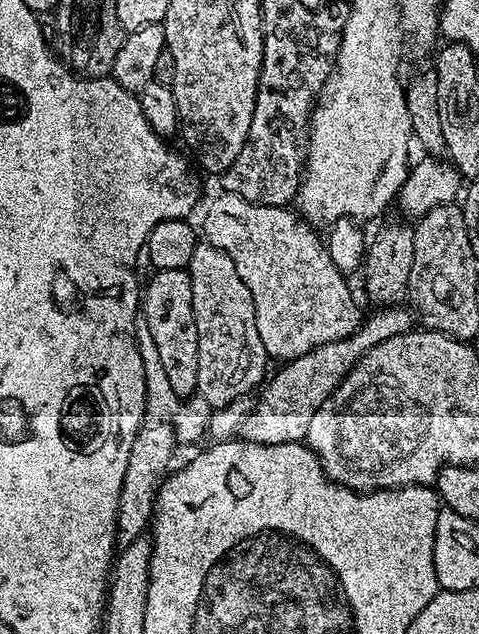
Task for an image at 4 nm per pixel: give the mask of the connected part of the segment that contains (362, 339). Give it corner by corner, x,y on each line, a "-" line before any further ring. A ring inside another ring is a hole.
379,306
371,315
369,312
363,318
362,326
347,339
313,347
310,354
283,362
279,366
282,368
275,373
274,380
272,375
269,382
261,388
263,391
258,403
256,399
250,412
244,417
241,438
247,443
260,445
303,442
308,433
308,425
312,425
312,416
316,414
316,409
320,409
320,405
328,401
330,394
342,384
342,378
354,368
356,361
360,361
360,357
364,357
364,353
368,353
372,345
380,345
380,341
388,341
388,337
403,335
411,330
410,319
412,320
411,312
405,306

